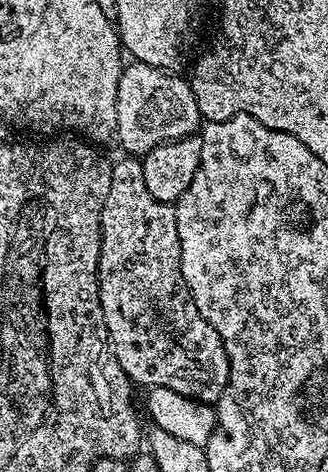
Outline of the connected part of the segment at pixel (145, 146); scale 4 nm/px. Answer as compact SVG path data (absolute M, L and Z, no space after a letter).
M132 61L124 65L123 75L117 84L117 142L123 145L128 155L148 154L154 146L163 142L174 142L177 138L194 135L201 126L199 105L195 103L195 94L186 81L174 82L162 70L155 70L144 62Z

